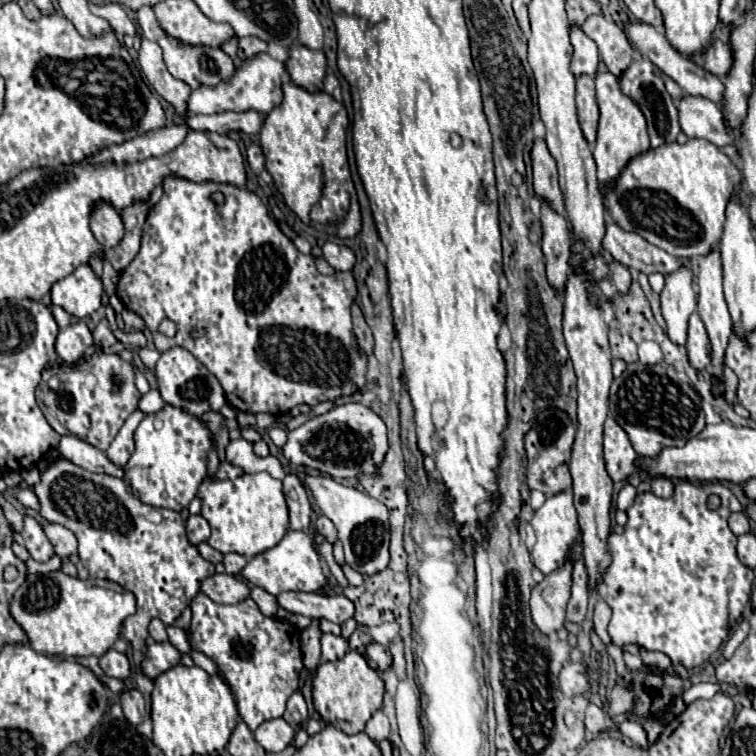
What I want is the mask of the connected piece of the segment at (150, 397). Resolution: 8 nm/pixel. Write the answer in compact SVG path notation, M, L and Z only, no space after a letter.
M150 390L148 394L144 394L138 402L138 410L144 414L154 414L162 408L164 408L164 400L160 400L160 394L156 390Z

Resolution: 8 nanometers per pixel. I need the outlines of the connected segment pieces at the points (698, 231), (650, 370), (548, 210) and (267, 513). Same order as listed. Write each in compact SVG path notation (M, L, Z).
M694 138L688 140L686 144L670 142L634 156L622 168L616 182L602 192L602 198L604 198L604 210L618 226L622 226L628 232L640 234L644 240L666 250L676 258L684 256L694 260L696 256L708 254L712 246L718 246L720 232L724 226L726 204L734 192L742 192L742 172L712 142Z
M628 364L624 374L612 382L610 414L624 428L634 450L644 458L656 456L666 446L684 446L706 426L698 392L686 386L676 370L666 364Z
M540 198L540 222L542 222L542 252L546 258L548 282L558 290L564 290L564 280L570 272L570 246L572 234L568 222L558 214L544 198Z
M268 472L242 474L234 480L204 480L198 496L202 498L202 516L210 522L212 536L208 544L222 554L238 552L252 558L272 546L276 546L290 530L288 506L282 492L282 482L272 478Z

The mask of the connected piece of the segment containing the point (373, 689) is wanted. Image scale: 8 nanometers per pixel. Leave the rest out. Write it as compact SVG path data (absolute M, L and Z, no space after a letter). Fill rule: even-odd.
M348 650L336 662L322 662L312 678L312 702L318 714L334 728L346 734L358 734L364 730L370 716L380 710L384 694L384 682L376 670L358 652Z

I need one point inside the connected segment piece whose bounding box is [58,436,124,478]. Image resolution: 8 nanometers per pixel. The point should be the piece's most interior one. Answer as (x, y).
(81, 453)

